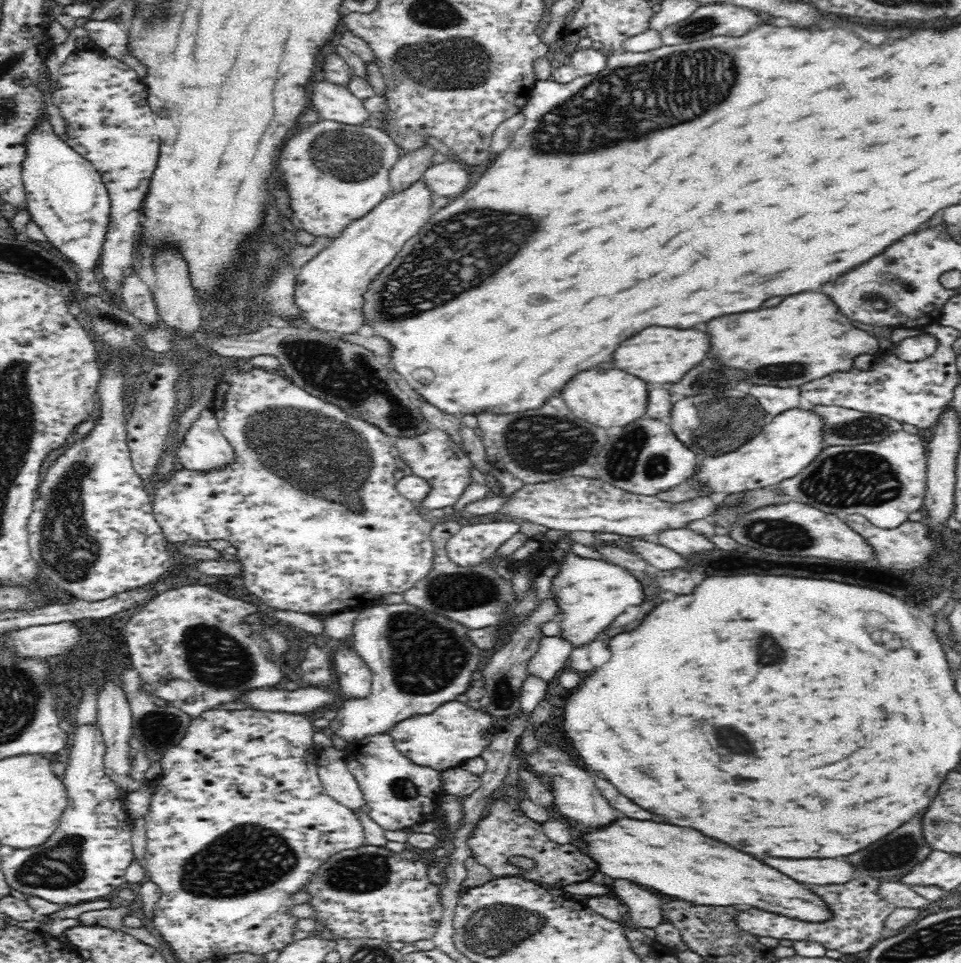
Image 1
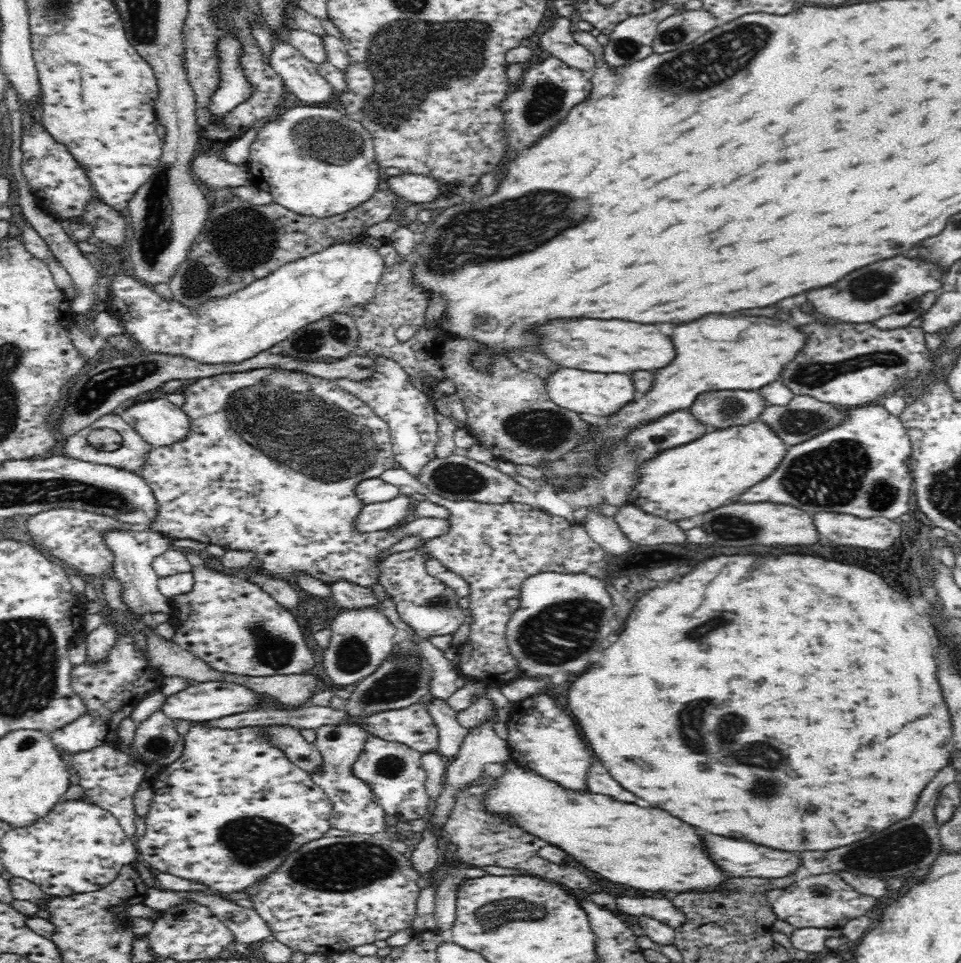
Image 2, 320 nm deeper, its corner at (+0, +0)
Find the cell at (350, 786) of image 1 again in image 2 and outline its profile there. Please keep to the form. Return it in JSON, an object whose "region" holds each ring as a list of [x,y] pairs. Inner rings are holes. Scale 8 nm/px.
{"region":[[[268,726],[266,735],[275,746],[285,750],[289,760],[309,775],[324,768],[324,759],[314,744],[307,742],[300,734],[300,729],[291,726]]]}

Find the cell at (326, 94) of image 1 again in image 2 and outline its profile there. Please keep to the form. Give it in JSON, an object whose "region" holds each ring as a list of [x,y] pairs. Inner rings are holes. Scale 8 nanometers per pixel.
{"region":[[[274,42],[269,64],[298,100],[308,104],[326,104],[336,90],[320,75],[318,63],[310,62],[288,42]]]}

